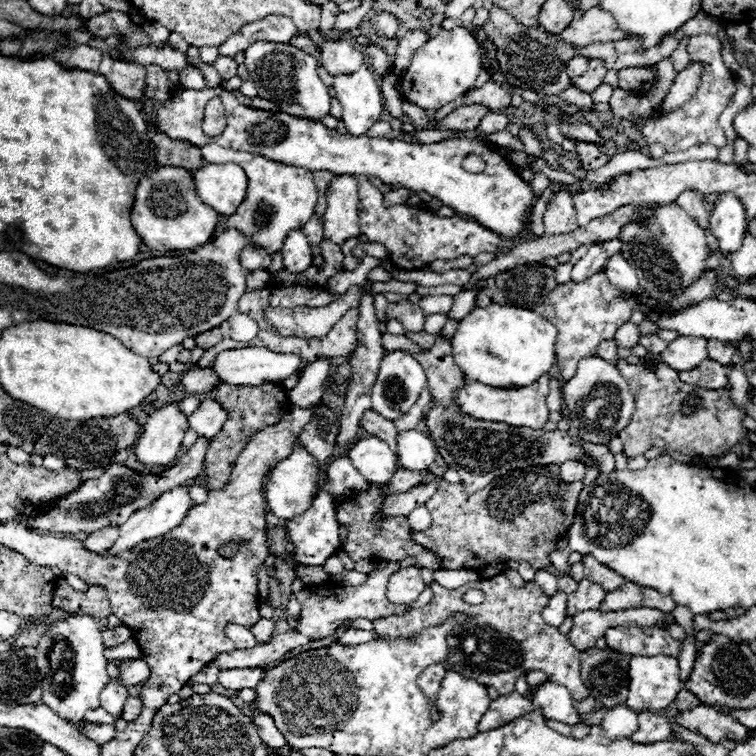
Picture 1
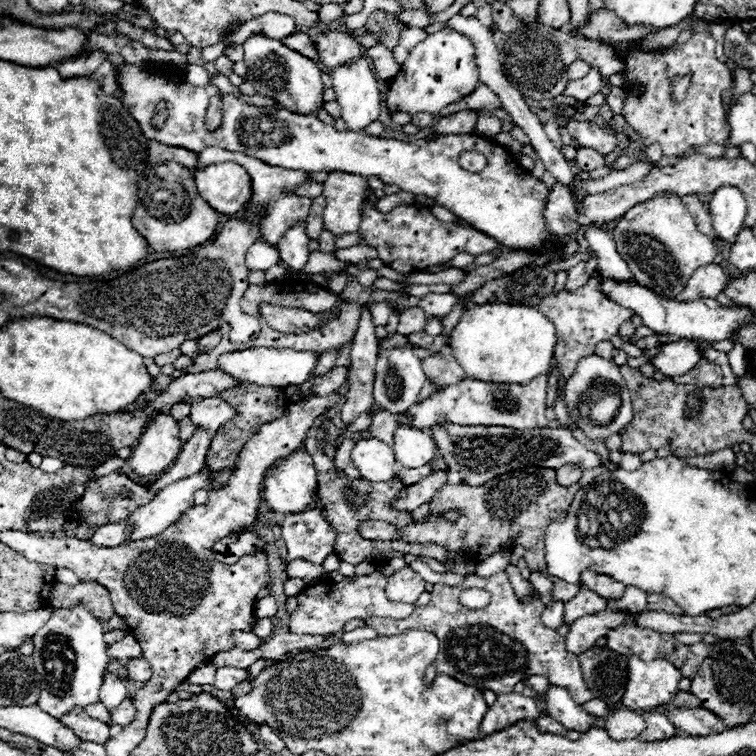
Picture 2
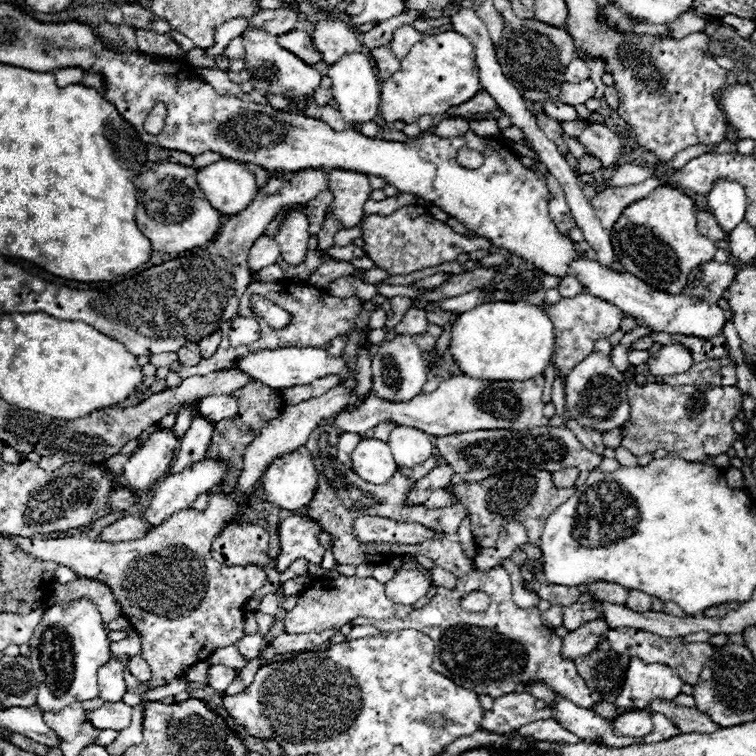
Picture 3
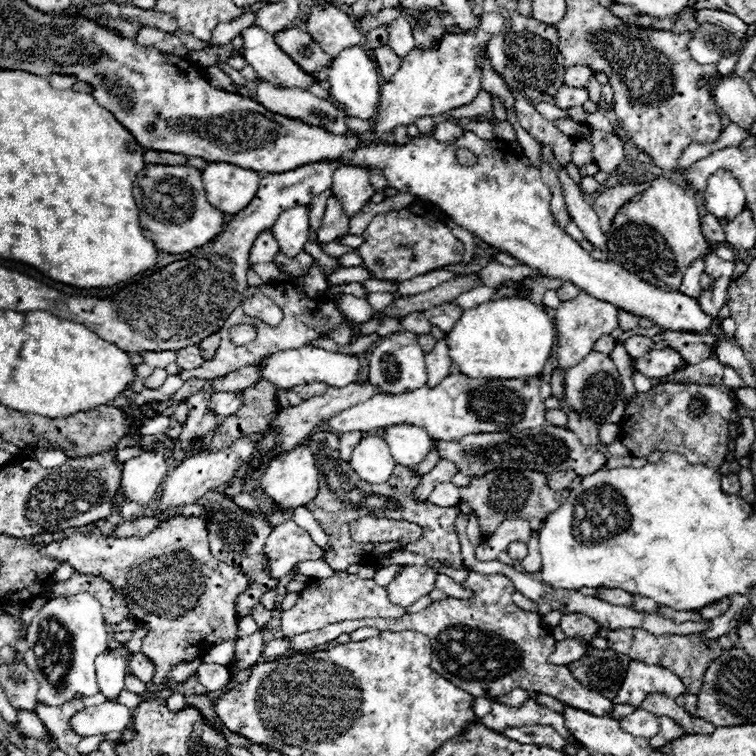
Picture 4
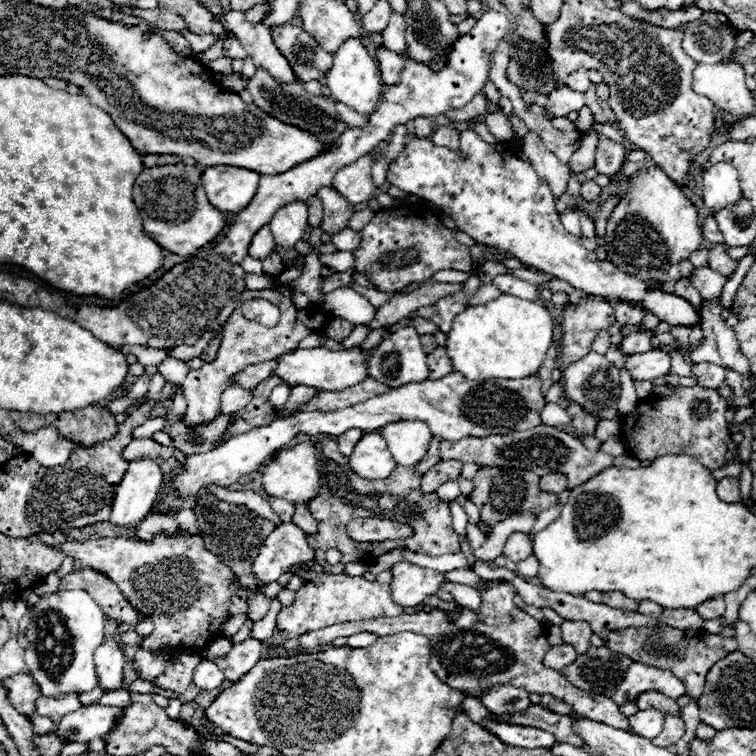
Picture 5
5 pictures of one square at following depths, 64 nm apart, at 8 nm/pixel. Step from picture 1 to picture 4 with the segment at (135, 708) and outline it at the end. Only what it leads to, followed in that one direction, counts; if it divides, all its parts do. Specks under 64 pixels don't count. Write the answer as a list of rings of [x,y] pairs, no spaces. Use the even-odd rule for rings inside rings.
[[[104,702],[102,706],[84,708],[72,718],[72,728],[82,736],[116,734],[130,726],[130,708],[118,702]]]

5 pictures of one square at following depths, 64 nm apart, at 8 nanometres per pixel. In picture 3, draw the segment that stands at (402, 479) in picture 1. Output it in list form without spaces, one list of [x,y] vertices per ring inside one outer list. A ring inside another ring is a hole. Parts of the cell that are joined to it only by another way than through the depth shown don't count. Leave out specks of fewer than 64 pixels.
[[[428,458],[422,466],[414,466],[414,468],[410,468],[410,470],[404,470],[404,468],[402,468],[402,474],[406,474],[406,478],[410,478],[410,480],[416,482],[416,480],[424,478],[436,464],[438,464],[436,458]]]

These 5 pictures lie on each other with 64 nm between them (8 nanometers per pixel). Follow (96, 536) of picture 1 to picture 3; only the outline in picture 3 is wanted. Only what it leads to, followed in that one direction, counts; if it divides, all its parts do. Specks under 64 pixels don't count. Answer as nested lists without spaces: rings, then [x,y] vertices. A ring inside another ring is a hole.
[[[126,516],[122,520],[116,520],[114,524],[106,526],[98,540],[100,542],[126,542],[126,540],[136,540],[146,534],[146,526],[140,522],[136,516]]]

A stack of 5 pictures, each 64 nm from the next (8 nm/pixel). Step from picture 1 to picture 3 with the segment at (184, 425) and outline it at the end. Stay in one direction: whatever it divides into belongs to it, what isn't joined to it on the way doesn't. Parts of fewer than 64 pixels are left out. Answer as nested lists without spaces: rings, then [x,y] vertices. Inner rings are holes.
[[[156,428],[124,464],[124,482],[138,494],[146,494],[154,482],[166,476],[178,438],[170,428]]]

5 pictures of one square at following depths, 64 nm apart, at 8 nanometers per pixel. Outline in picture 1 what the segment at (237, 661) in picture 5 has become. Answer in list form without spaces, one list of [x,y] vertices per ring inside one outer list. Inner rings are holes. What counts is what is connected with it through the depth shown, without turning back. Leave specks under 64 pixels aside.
[[[226,624],[224,628],[226,638],[230,638],[238,648],[248,648],[248,646],[256,646],[256,638],[254,634],[246,628],[246,626],[238,626],[238,624]]]

